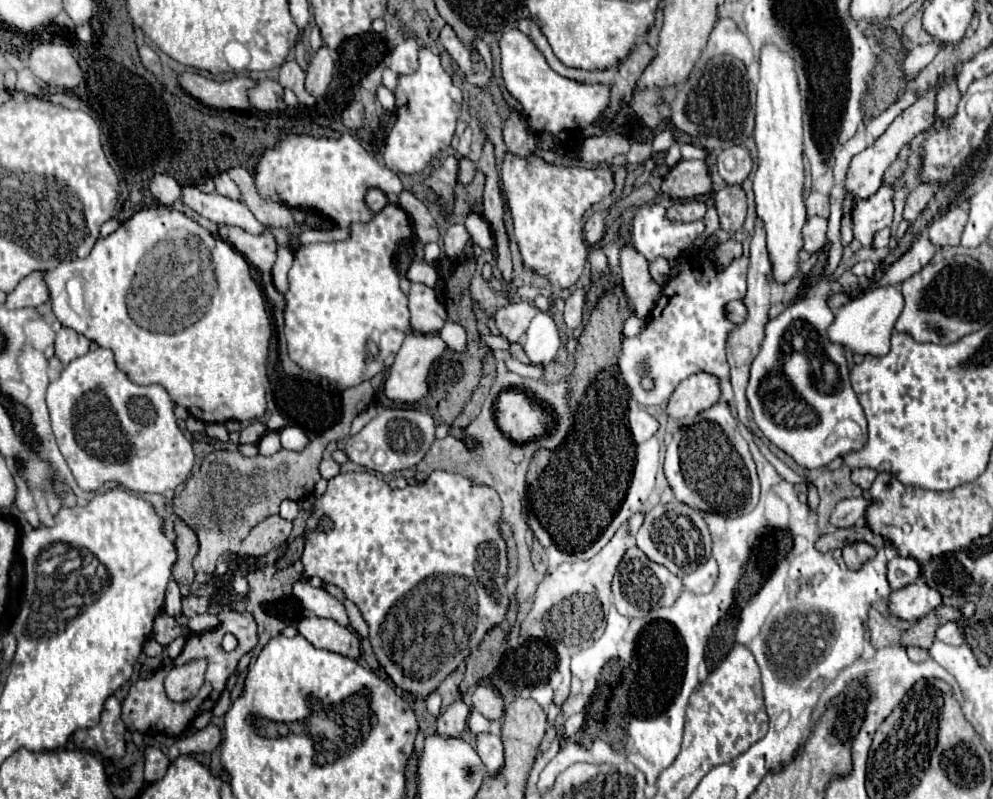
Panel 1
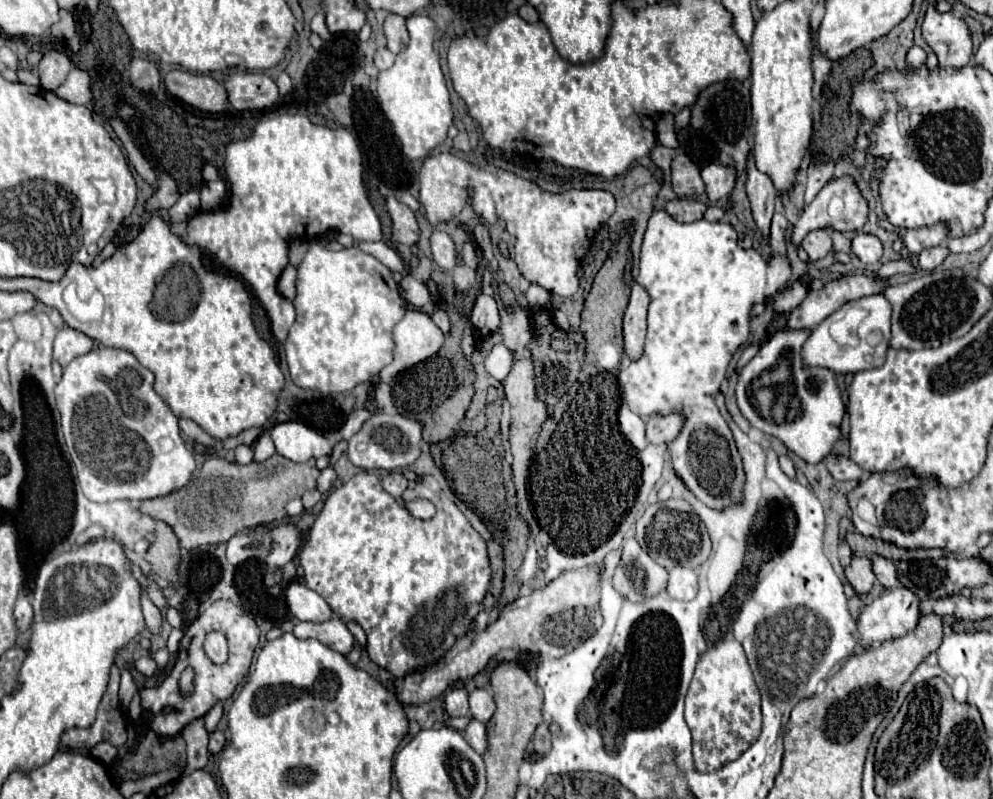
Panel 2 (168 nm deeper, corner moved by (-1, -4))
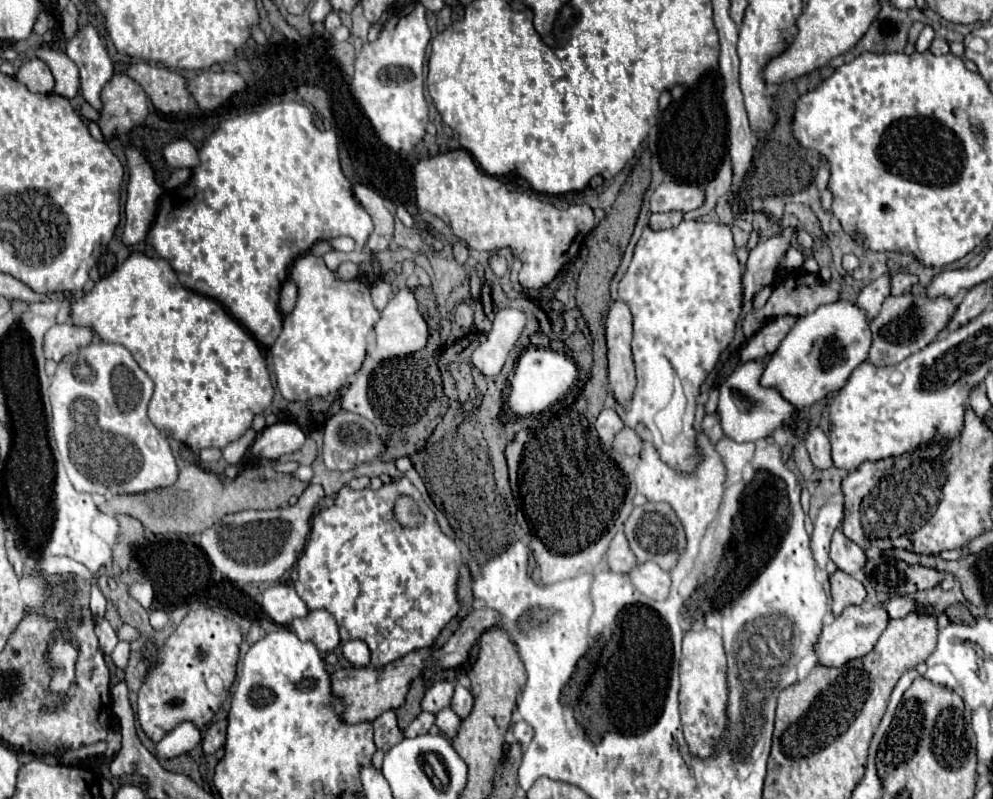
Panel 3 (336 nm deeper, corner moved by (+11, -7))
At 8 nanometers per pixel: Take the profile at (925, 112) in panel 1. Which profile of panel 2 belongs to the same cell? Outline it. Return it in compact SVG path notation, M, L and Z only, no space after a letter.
M841 176L841 178L835 178L835 180L829 180L821 192L815 196L815 200L805 206L799 222L795 224L793 228L793 234L791 234L791 240L799 246L801 240L805 238L807 232L811 230L817 230L817 228L833 228L833 230L839 230L839 232L857 232L863 228L863 224L867 222L867 216L869 216L869 206L867 206L867 200L863 198L857 182L851 178L851 176Z

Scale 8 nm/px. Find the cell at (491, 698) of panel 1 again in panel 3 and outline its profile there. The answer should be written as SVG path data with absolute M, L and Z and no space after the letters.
M457 683L457 687L455 687L453 699L451 699L451 709L453 709L461 719L465 719L465 717L471 713L471 709L473 709L473 695L469 693L469 689L465 689L465 687L459 685L459 683Z

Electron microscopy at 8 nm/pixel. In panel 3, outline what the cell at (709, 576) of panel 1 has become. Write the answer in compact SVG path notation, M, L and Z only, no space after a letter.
M653 561L637 563L627 573L627 577L639 593L643 593L651 599L665 599L669 593L669 587L671 587L671 575L667 571L663 571L659 565L655 565Z

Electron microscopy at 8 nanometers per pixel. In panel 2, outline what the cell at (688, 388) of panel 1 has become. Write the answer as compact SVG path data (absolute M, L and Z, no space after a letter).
M673 410L667 416L651 416L647 422L647 438L651 444L669 444L681 432L685 416L679 410Z

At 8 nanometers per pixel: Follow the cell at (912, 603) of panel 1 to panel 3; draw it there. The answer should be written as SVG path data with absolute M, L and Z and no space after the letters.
M851 605L841 615L837 615L833 619L833 623L829 623L829 625L825 625L821 629L821 635L819 635L817 643L815 643L817 663L825 665L825 667L841 667L851 659L867 655L873 649L873 645L877 643L883 629L887 627L887 621L889 621L889 617L887 617L887 613L885 613L885 609L881 605L875 605L875 607L867 609L867 611L863 611L863 607Z

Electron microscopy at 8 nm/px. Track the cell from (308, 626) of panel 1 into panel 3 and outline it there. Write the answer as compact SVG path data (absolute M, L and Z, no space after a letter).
M311 609L307 617L293 621L291 629L301 641L315 643L315 647L323 653L333 651L341 643L335 617L325 609Z

